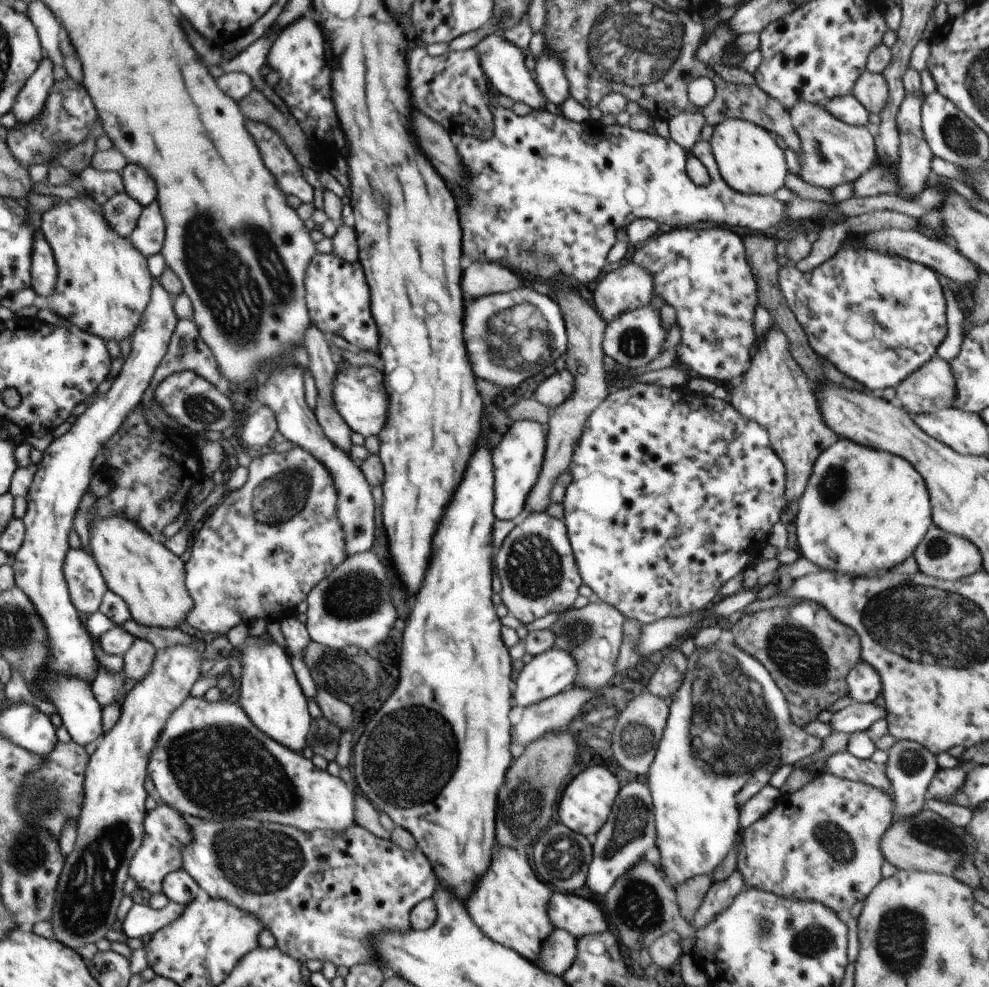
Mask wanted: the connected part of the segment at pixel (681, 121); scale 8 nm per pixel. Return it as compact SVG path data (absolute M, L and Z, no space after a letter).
M699 111L696 113L680 112L667 123L671 139L690 152L694 144L701 138L700 132L705 125L705 118Z

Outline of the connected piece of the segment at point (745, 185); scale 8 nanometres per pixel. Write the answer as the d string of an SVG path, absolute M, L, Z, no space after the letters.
M727 118L714 127L709 143L721 177L728 186L742 194L753 195L774 195L785 186L788 159L772 135L753 122L737 118Z

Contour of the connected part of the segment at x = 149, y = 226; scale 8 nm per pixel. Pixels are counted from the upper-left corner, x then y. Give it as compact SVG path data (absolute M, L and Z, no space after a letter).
M154 201L143 208L140 218L137 219L137 226L130 236L132 246L139 249L144 258L160 253L165 238L165 228L160 206Z

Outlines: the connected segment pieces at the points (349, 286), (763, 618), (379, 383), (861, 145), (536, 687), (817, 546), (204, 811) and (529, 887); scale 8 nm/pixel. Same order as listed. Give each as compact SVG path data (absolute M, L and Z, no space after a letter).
M333 252L316 254L306 268L304 288L310 320L316 328L323 333L342 336L355 351L372 351L376 354L378 330L370 314L370 288L359 260L344 262L344 258L338 258L338 254Z
M800 599L794 606L774 607L744 615L731 631L734 644L756 658L784 693L791 719L805 729L820 712L848 695L846 678L861 658L858 633L836 620L817 602Z
M341 364L337 372L332 390L332 402L336 412L340 412L340 416L353 432L365 437L378 436L386 424L386 392L382 372L373 366L355 367L344 364Z
M806 100L796 102L789 113L791 121L800 138L800 154L793 157L800 162L798 176L818 188L834 188L835 186L858 180L877 158L875 137L866 126L852 126L832 116L824 105L812 104Z
M556 647L544 651L525 664L512 682L514 702L524 708L560 694L575 684L577 673L572 654Z
M839 438L830 448L824 449L816 459L812 469L812 474L808 479L806 490L802 494L802 498L798 500L798 514L796 514L796 538L798 542L798 553L804 558L812 561L812 564L824 568L824 571L832 571L840 574L848 574L851 577L866 577L881 574L890 571L890 568L902 564L904 560L908 560L914 550L918 548L918 544L922 542L924 535L928 532L928 528L932 526L930 520L930 500L928 500L929 492L927 491L926 484L920 473L901 456L890 454L886 451L880 451L873 448L868 448L852 440Z
M190 696L180 710L172 712L166 733L160 734L158 745L152 750L149 760L151 786L156 788L165 805L176 809L184 817L192 816L214 822L228 822L244 817L258 822L288 824L304 832L344 832L355 824L356 791L350 790L348 784L331 776L328 771L318 770L313 761L302 754L272 740L267 733L256 728L242 706L226 702L226 699L210 702L202 696Z
M498 848L496 852L488 872L476 882L476 888L466 900L466 910L490 940L514 950L532 963L536 962L542 943L554 930L548 918L548 902L553 890L532 871L525 854L522 856L512 848Z

